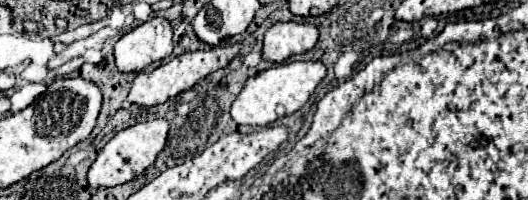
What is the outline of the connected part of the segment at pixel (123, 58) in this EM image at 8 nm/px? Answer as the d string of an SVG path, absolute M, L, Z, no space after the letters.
M154 17L122 35L114 45L116 67L122 73L136 73L172 55L172 25Z

